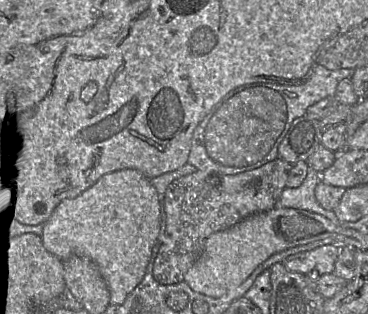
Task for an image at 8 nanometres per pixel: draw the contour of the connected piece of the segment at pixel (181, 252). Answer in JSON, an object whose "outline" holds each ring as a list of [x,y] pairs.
{"outline":[[[276,158],[257,169],[236,175],[196,170],[170,183],[164,196],[164,239],[152,269],[155,281],[162,285],[182,282],[211,234],[228,229],[250,215],[273,209],[286,187],[292,166]]]}

